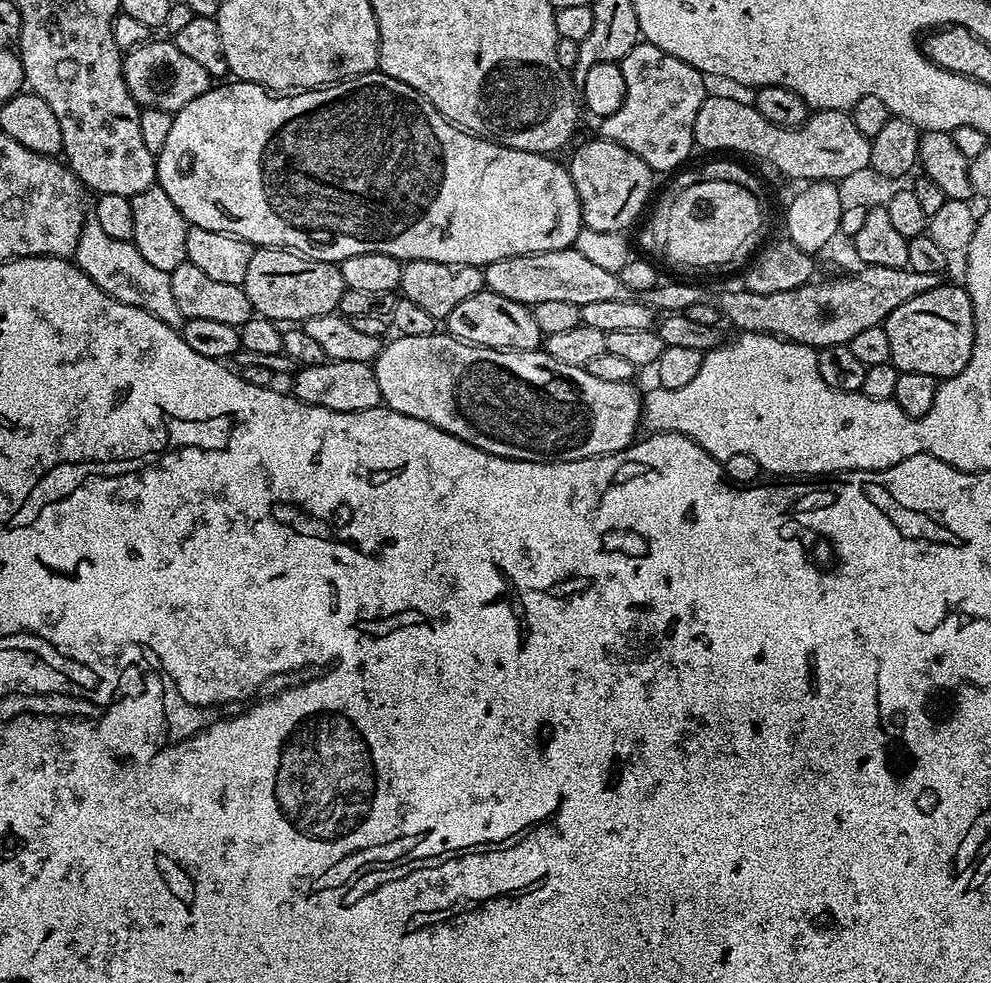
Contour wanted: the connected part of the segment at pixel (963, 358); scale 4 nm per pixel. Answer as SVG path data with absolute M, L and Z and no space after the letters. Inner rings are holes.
M944 282L938 288L926 290L926 294L918 294L918 298L910 298L910 302L902 302L898 310L884 319L882 327L886 330L886 338L890 338L890 363L900 373L947 378L958 374L962 366L970 362L974 346L974 310L962 286L955 288Z

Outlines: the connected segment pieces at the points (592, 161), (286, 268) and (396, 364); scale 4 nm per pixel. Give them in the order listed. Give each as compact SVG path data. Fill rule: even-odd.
M595 139L578 145L572 161L566 164L578 194L580 219L583 227L590 230L623 233L628 230L624 228L632 223L635 225L645 215L648 199L652 196L654 173L642 158L638 158L638 154L630 154L630 150L618 146L618 142Z
M257 247L253 251L250 267L246 269L246 278L242 287L246 298L250 298L253 313L277 322L303 322L310 318L333 315L340 307L340 299L345 290L340 269L333 261L312 260L308 256L302 256L287 248L261 247Z
M447 334L423 336L422 338L406 338L396 336L392 341L385 343L377 354L374 367L378 378L378 390L382 390L382 401L387 407L394 409L398 414L406 414L410 418L418 418L422 422L430 422L438 426L446 434L454 434L459 440L466 441L470 446L486 450L495 456L507 460L525 460L526 462L542 462L551 464L553 460L581 460L591 456L605 456L611 452L621 452L637 439L636 427L642 424L642 396L636 393L635 383L606 382L602 378L594 378L587 368L566 366L566 362L558 362L546 350L530 352L503 352L493 348L479 348L473 344L465 344L462 340L455 340Z

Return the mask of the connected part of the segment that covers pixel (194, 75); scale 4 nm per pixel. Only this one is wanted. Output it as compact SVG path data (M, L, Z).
M152 38L129 51L124 56L124 77L130 94L141 109L157 108L173 114L182 110L186 102L194 102L194 98L206 94L214 84L213 77L202 70L202 65L193 62L187 54L182 54L171 39Z

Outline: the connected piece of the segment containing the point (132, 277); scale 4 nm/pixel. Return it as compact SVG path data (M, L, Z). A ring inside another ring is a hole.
M94 218L84 221L84 229L74 253L74 263L103 292L118 298L118 302L126 302L126 306L138 306L154 314L154 318L166 322L166 326L183 329L186 318L178 310L178 302L174 302L174 289L170 287L168 273L150 266L150 262L138 254L131 240L110 238L110 234L103 232L102 226L98 226Z

